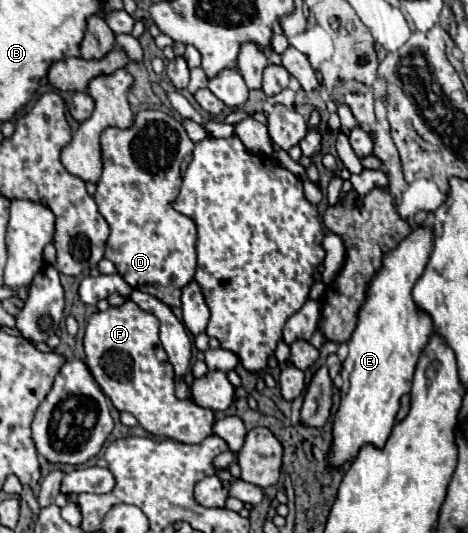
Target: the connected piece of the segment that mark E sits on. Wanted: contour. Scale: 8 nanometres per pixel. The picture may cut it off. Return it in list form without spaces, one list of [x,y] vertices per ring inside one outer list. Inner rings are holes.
[[[416,226],[396,246],[396,250],[386,254],[380,272],[370,282],[366,302],[358,314],[358,326],[348,342],[348,356],[340,372],[344,384],[340,388],[340,410],[336,412],[332,428],[332,466],[346,464],[368,442],[382,448],[394,426],[400,398],[410,392],[420,352],[434,332],[432,318],[420,310],[412,298],[412,288],[422,276],[432,252],[432,238],[434,234],[430,226]]]

